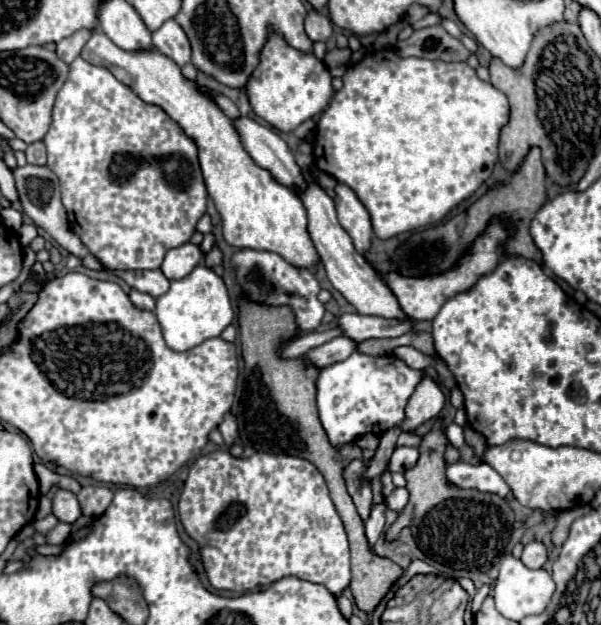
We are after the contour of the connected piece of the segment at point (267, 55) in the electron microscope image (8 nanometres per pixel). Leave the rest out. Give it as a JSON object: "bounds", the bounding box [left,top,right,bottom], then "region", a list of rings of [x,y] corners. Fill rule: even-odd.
{"bounds":[245,35,335,131],"region":[[[279,35],[269,37],[261,51],[261,63],[253,71],[245,91],[253,111],[279,131],[295,131],[303,121],[319,115],[335,93],[327,67],[317,59],[315,71],[315,55],[289,47]]]}

